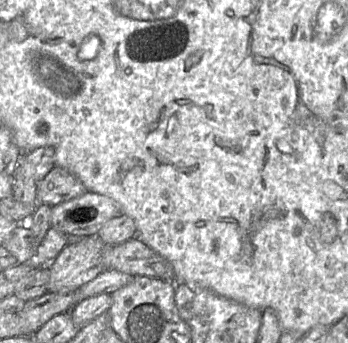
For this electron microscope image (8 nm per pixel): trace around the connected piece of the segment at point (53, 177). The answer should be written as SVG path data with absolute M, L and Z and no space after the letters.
M55 166L38 182L36 199L38 204L57 205L86 193L82 182L66 169Z

